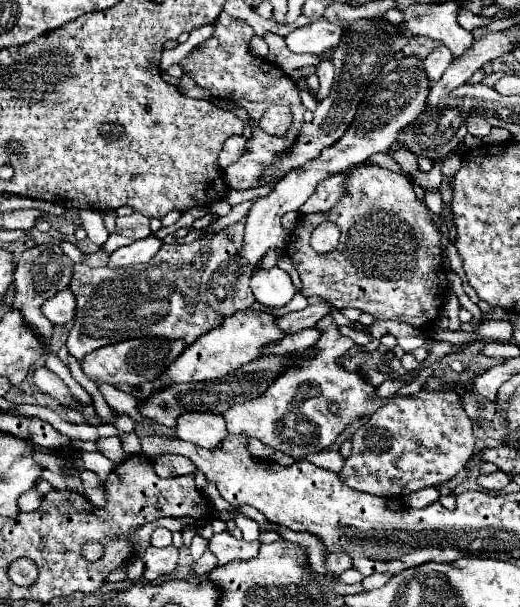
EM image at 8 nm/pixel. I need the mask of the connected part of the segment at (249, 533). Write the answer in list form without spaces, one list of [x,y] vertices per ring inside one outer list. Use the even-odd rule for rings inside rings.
[[[221,512],[220,520],[224,522],[234,520],[234,522],[236,522],[236,526],[242,530],[244,540],[248,540],[248,542],[256,540],[256,538],[258,538],[258,534],[260,534],[258,524],[256,524],[254,520],[250,520],[250,518],[246,518],[246,516],[242,516],[242,514],[228,514],[227,512]]]

